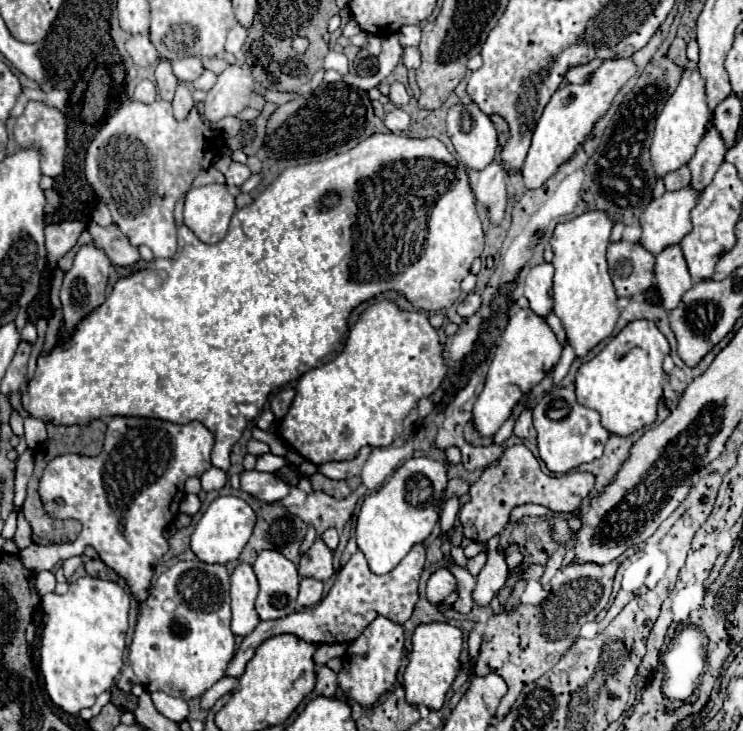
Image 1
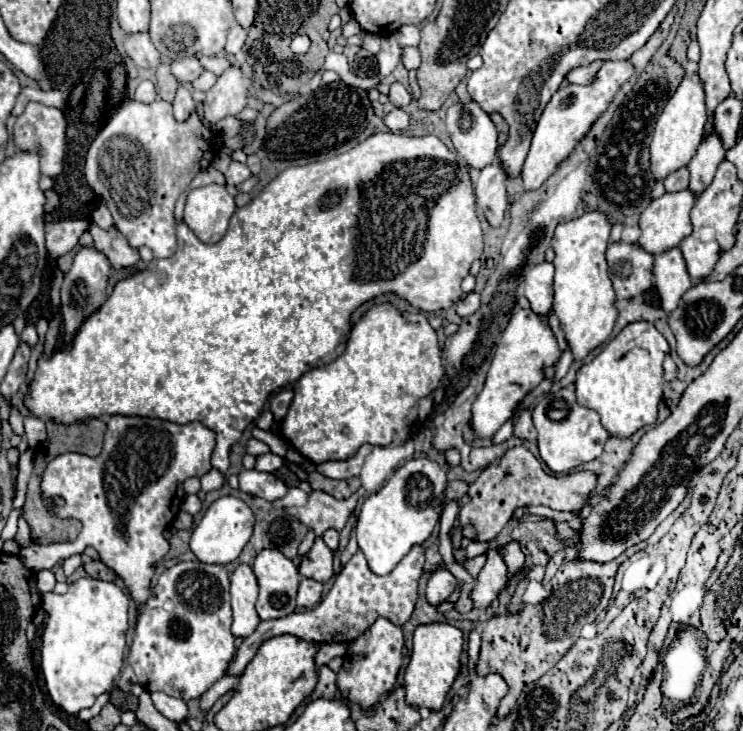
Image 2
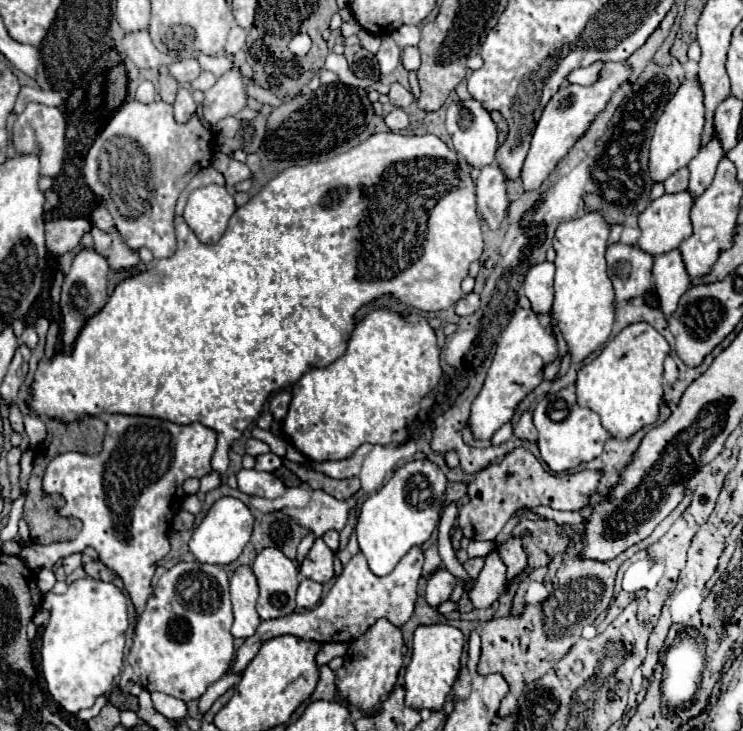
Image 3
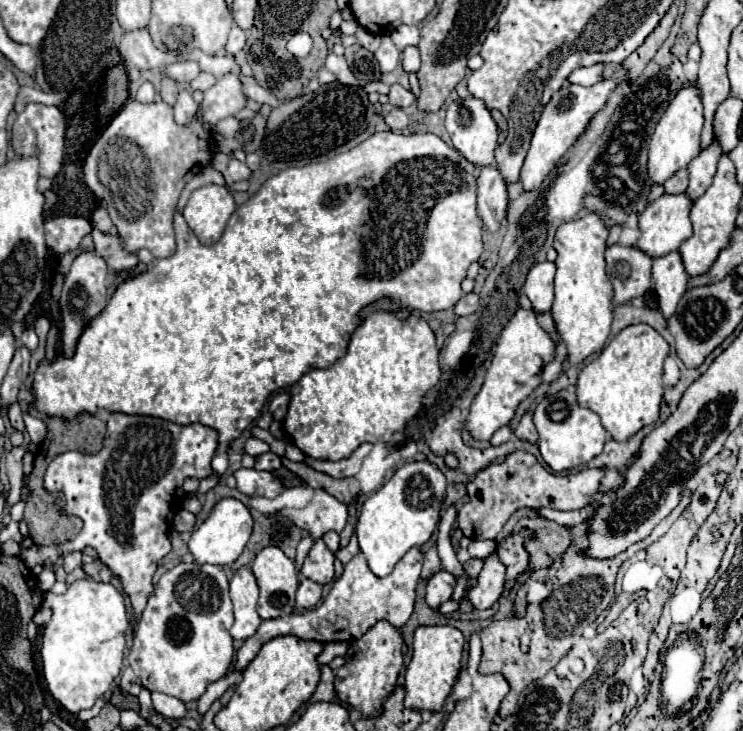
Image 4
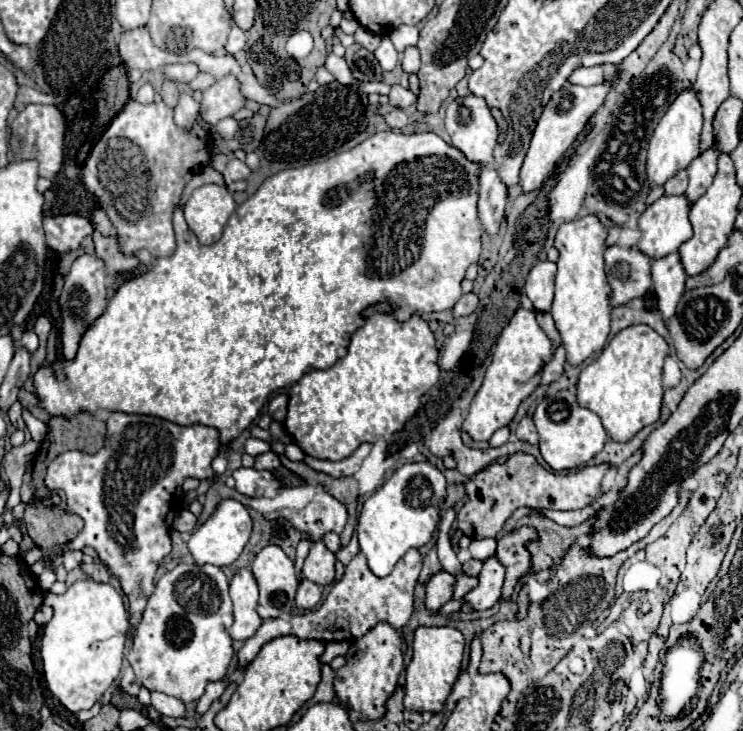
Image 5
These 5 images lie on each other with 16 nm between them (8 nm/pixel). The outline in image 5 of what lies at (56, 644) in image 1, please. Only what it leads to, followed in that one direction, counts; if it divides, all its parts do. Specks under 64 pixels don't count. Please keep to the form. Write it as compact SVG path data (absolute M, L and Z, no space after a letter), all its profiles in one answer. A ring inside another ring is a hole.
M80 580L74 582L64 594L54 596L46 594L44 604L54 608L52 620L44 626L42 636L42 662L44 662L44 676L48 682L48 690L70 710L80 712L92 708L104 692L112 686L112 682L118 678L122 660L124 660L124 644L126 644L126 632L128 632L128 612L124 606L124 598L110 586L110 584L98 584L94 580Z

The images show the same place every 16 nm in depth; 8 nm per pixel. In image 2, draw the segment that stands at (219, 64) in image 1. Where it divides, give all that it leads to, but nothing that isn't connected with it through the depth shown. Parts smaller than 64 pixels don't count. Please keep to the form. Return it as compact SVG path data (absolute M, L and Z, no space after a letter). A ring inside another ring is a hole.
M194 54L194 56L200 60L200 64L202 64L202 68L204 68L204 70L214 72L216 76L220 76L226 68L230 68L230 66L232 66L232 62L230 62L228 58L218 58L218 56L202 56L202 54Z

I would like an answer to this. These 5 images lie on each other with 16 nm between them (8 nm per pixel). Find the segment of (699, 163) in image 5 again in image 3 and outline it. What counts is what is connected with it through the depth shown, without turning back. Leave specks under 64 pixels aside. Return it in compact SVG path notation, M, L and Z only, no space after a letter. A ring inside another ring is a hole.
M714 136L706 146L700 148L698 156L688 164L688 172L690 172L688 194L692 198L702 196L704 190L712 184L712 178L716 174L716 166L722 156L724 156L724 150L722 150L718 138Z

